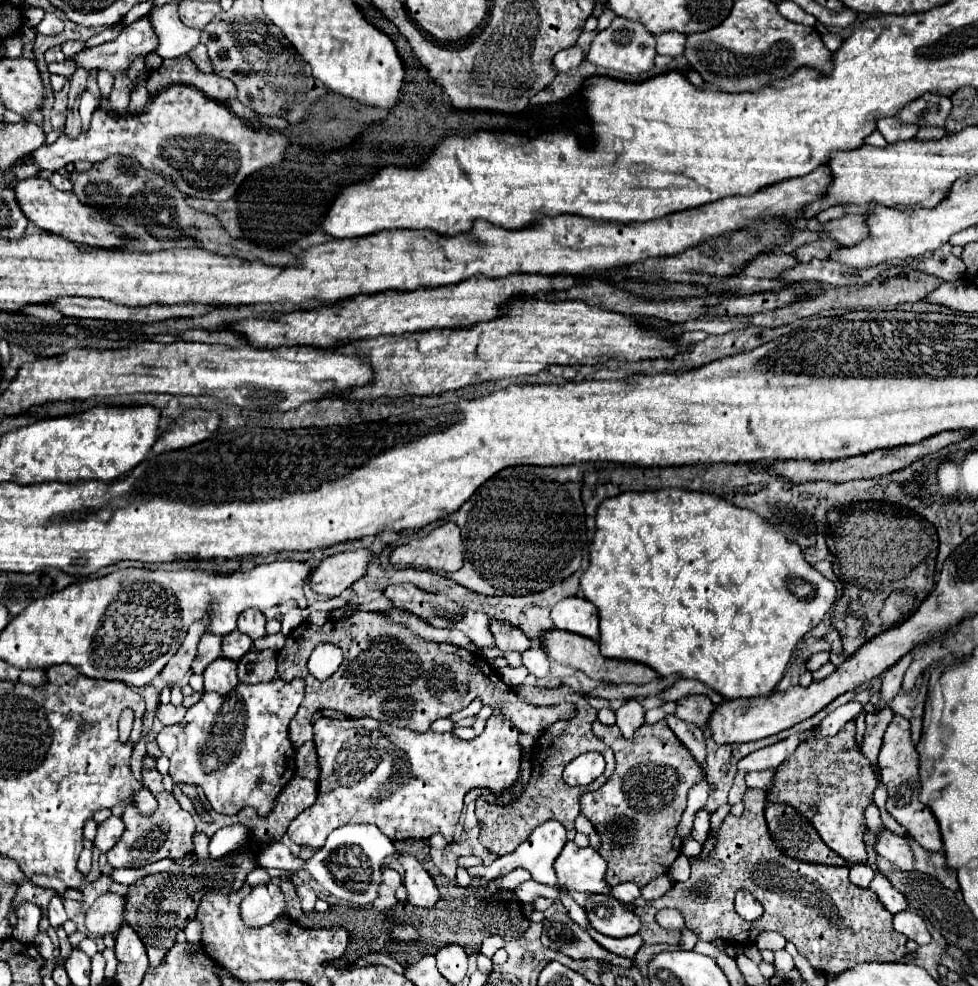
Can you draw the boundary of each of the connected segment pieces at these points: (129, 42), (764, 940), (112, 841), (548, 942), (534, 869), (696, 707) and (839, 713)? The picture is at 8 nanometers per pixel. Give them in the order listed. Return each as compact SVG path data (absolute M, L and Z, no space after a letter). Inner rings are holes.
M149 16L139 18L135 24L129 24L121 30L121 34L107 44L85 48L73 60L83 68L99 68L111 74L127 74L131 64L149 52L155 52L159 46L157 34L151 26Z
M761 932L755 940L755 946L761 950L761 948L769 948L769 950L781 950L785 946L785 938L777 932Z
M111 816L107 822L99 824L99 830L97 830L97 836L95 836L95 848L101 852L101 854L107 854L121 838L121 834L125 832L125 824L121 818L115 818Z
M555 912L545 918L543 924L541 942L545 948L557 950L575 960L599 960L617 966L631 966L629 958L605 952L605 948L601 948L579 924L575 924L567 912Z
M545 822L545 824L537 826L537 828L531 832L531 836L529 836L521 846L517 846L517 850L513 850L511 854L505 854L505 856L493 860L489 866L477 865L469 867L467 870L472 878L483 877L487 878L487 880L491 880L491 878L509 874L509 872L513 872L515 868L525 868L525 870L531 872L531 876L533 876L535 882L555 886L555 884L557 884L557 878L555 878L553 862L555 862L557 856L561 854L565 842L567 842L567 836L565 836L563 824L561 824L561 822Z
M689 694L677 700L677 708L675 708L675 716L679 716L685 722L697 724L699 728L705 730L707 718L713 712L713 702L709 700L709 696L705 694Z
M847 702L845 706L839 706L835 712L831 712L827 718L823 718L825 722L821 722L817 726L817 734L819 736L831 736L831 734L837 734L849 720L857 718L857 714L863 710L863 704L861 702Z

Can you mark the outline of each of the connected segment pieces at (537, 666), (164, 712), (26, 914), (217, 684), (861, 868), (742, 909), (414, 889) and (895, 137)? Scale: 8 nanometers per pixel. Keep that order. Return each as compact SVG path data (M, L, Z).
M533 646L529 652L523 652L523 664L525 668L537 676L537 678L547 678L549 676L549 670L551 670L551 664L549 664L549 658L547 654L539 648L539 646Z
M161 704L161 706L157 708L157 718L161 720L163 726L173 726L173 724L183 722L185 712L187 712L185 706L173 706L173 704L163 706L163 704Z
M23 902L17 906L17 926L13 928L13 936L15 940L21 942L33 942L35 936L39 934L39 920L41 920L41 910L31 904L31 902Z
M217 658L205 672L205 692L217 692L217 694L227 694L231 692L237 684L237 662Z
M855 862L855 864L851 864L851 874L849 876L851 876L853 884L857 884L861 888L867 888L869 882L873 880L873 870L865 862Z
M745 890L737 892L737 896L735 896L735 910L737 910L737 914L739 914L743 920L749 920L749 922L757 920L757 918L763 914L761 902L757 902L757 900L755 900L749 892L745 892Z
M409 854L401 856L401 864L405 866L405 880L403 884L407 886L407 902L413 906L425 906L433 908L439 900L439 890L429 876L429 872Z
M879 118L877 120L877 130L885 136L885 140L889 144L911 140L917 134L917 126L913 126L913 124L901 124L895 118Z

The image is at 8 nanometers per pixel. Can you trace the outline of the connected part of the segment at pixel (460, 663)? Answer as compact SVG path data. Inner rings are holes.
M359 612L349 618L329 618L323 626L301 624L285 640L285 646L277 652L277 674L283 680L303 678L305 698L299 712L291 720L289 736L295 746L313 740L312 718L317 710L331 708L353 718L375 718L413 732L429 730L429 724L437 718L445 718L453 712L467 708L475 698L481 698L485 706L501 710L503 718L517 726L523 734L535 740L561 718L573 714L573 704L563 706L533 706L523 702L515 690L511 690L491 666L473 652L451 644L435 644L415 636L407 626L393 622L381 612ZM317 644L335 644L343 650L343 662L331 678L319 682L307 672L307 658ZM455 686L467 686L467 694L459 694Z

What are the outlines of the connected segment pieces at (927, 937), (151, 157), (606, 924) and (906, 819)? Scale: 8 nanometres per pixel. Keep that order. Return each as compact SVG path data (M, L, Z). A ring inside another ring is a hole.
M903 910L903 912L895 914L893 916L893 926L895 926L897 932L915 940L917 944L929 944L931 942L931 934L927 930L925 920L911 910Z
M169 86L169 88L163 88L161 92L157 92L155 96L151 96L147 110L137 116L129 116L129 114L127 116L113 116L109 110L97 108L93 112L91 128L85 136L81 134L79 138L71 140L61 134L57 138L57 142L53 142L51 146L37 148L29 156L35 164L31 162L31 164L25 164L23 168L19 168L15 172L15 176L11 178L11 182L21 180L21 176L35 176L39 172L39 168L53 172L53 170L67 166L69 162L75 162L75 160L89 160L95 164L95 162L107 160L109 156L121 154L121 156L135 158L145 170L165 176L187 196L209 198L209 200L227 200L235 194L239 184L249 174L253 174L265 166L277 164L283 158L285 146L287 146L287 138L281 132L271 130L267 126L261 126L261 128L253 128L251 124L243 126L243 120L233 116L225 104L211 100L203 92L189 88L189 86Z
M589 894L583 908L587 912L589 924L605 936L625 938L625 936L637 934L641 928L641 922L637 920L637 916L611 896Z
M893 716L889 728L883 736L883 748L879 752L879 766L881 766L881 782L887 786L887 812L907 828L907 832L925 848L925 850L943 850L943 840L939 832L939 824L931 808L919 802L921 780L919 780L919 752L911 740L911 726L909 720L903 716Z

